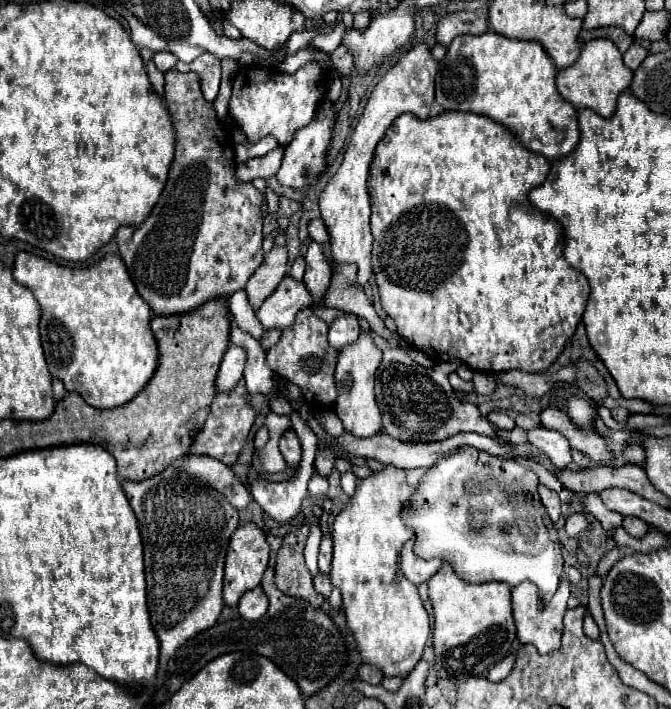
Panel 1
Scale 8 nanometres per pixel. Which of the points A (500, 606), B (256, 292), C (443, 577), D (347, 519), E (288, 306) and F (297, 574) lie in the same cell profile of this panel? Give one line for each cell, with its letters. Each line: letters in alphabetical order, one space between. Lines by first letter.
A C
B
D
E
F

